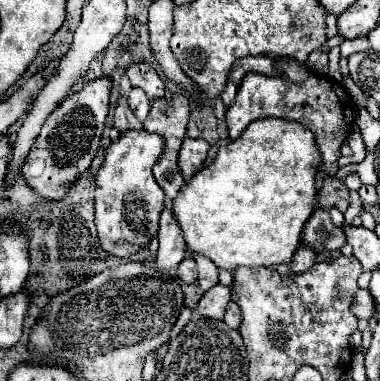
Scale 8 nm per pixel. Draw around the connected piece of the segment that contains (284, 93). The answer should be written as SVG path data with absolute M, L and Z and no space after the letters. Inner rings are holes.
M281 59L279 69L283 71L281 77L267 77L259 73L247 73L239 85L235 103L227 109L225 121L229 129L229 139L235 141L245 127L263 117L281 117L301 123L305 129L313 131L317 137L319 151L323 155L321 171L327 175L337 173L337 159L341 157L339 147L347 139L347 131L351 129L355 121L355 105L349 97L349 93L343 89L341 83L315 75L307 69L307 65L297 63L295 59ZM297 79L297 81L295 81Z

